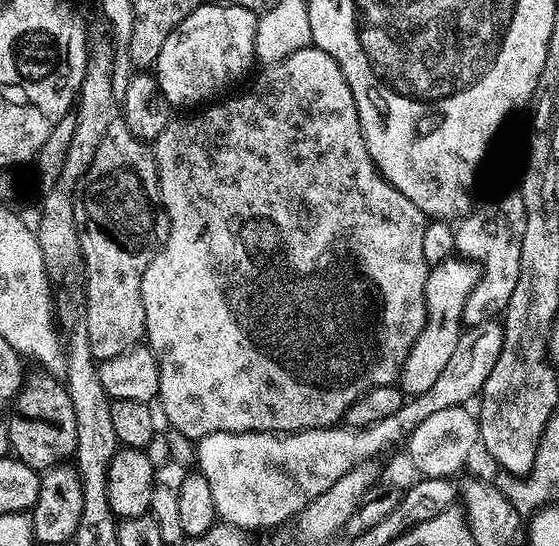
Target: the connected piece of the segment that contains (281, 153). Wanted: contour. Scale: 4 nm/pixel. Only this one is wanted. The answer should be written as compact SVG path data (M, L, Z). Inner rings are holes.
M311 47L301 49L288 59L284 59L279 65L271 65L261 70L263 73L254 81L254 86L247 93L242 93L239 97L227 96L225 99L215 100L205 107L199 108L191 117L175 116L164 127L164 131L158 136L157 141L153 142L152 152L154 155L154 166L158 173L157 192L160 194L160 205L164 210L164 217L170 220L170 234L165 234L157 253L150 259L150 265L144 271L142 280L142 302L144 303L144 315L146 316L146 335L145 340L149 348L153 349L155 357L158 358L158 396L157 400L162 401L162 413L166 416L166 421L171 430L180 432L189 439L201 439L213 433L246 433L258 430L270 431L274 425L290 425L286 427L301 427L302 429L328 429L337 426L345 418L347 411L353 401L363 397L371 389L379 389L381 385L393 385L399 380L402 364L408 355L408 351L416 343L420 331L426 322L426 274L428 266L424 259L424 231L428 224L425 213L421 213L403 193L390 184L385 177L379 173L374 166L372 155L366 146L366 140L360 127L360 115L356 107L354 89L348 87L348 79L344 79L344 71L324 50Z

